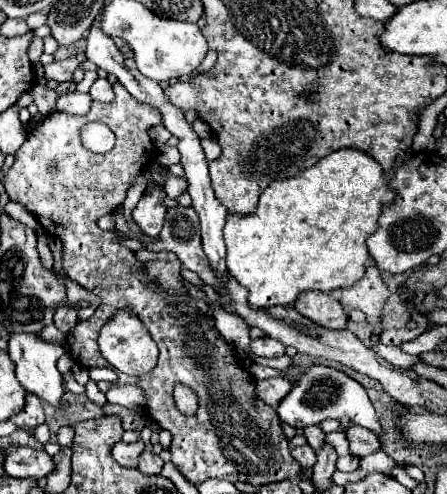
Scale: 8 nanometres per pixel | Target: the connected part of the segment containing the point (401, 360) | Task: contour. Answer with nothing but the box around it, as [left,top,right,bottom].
[374,343,422,369]

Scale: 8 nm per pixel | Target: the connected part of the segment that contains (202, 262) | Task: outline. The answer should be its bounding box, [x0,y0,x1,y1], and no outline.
[148,205,220,287]

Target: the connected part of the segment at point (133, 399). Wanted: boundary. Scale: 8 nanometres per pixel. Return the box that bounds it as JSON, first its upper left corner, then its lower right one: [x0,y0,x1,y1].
[106,385,144,409]

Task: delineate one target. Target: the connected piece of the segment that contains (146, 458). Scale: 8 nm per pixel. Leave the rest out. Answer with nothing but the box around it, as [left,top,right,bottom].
[138,449,164,475]

